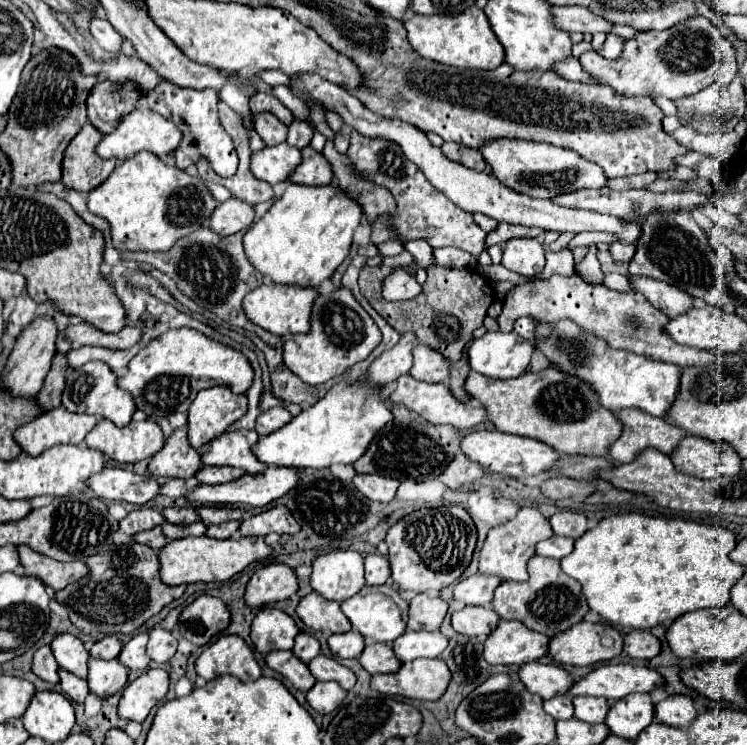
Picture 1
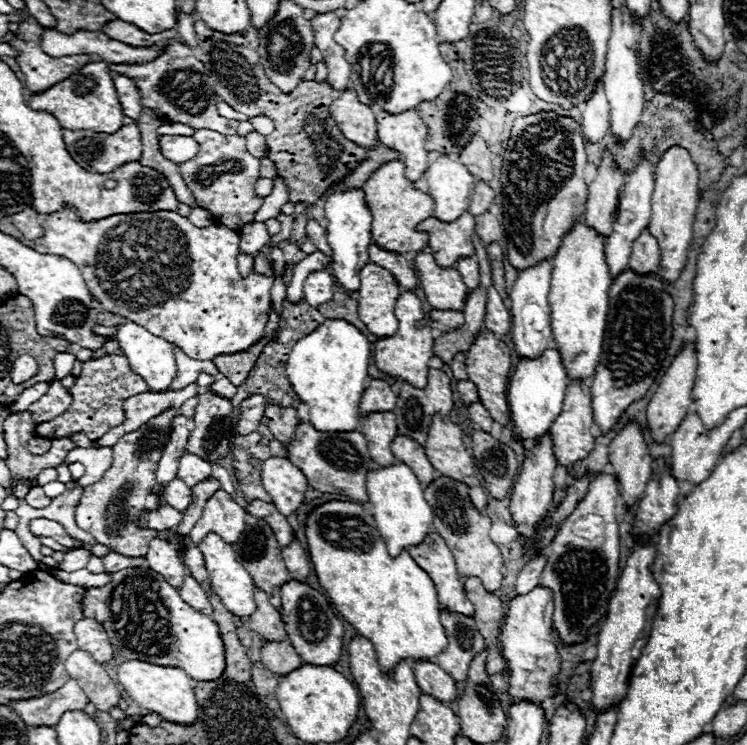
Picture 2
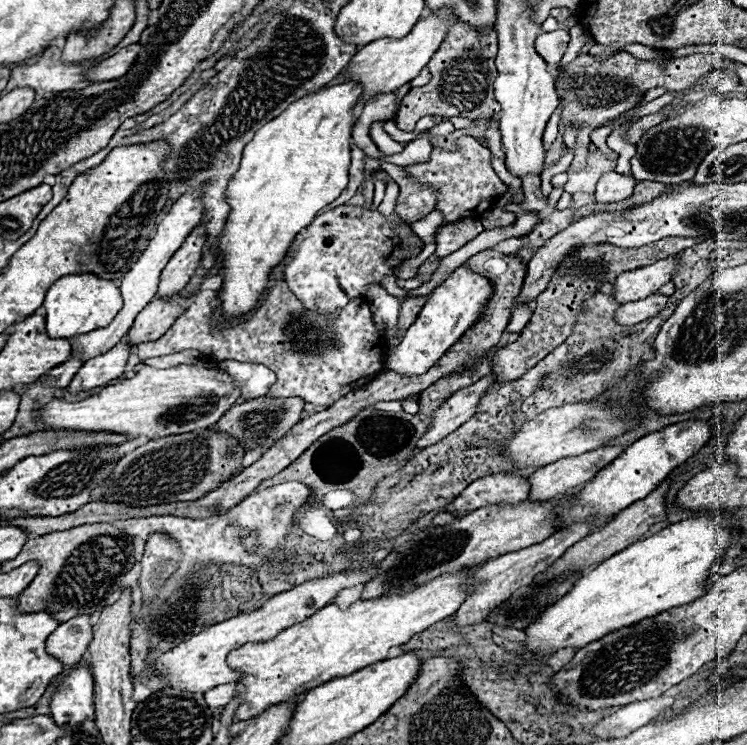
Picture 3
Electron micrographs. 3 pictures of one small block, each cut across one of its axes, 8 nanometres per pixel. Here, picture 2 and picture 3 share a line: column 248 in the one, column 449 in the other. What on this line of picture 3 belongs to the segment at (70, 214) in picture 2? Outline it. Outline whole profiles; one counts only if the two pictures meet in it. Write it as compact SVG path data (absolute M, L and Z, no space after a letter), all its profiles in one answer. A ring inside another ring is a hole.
M460 266L428 296L428 302L424 304L422 312L418 314L416 322L406 330L400 346L396 352L388 358L388 368L394 372L400 372L402 376L416 376L424 374L444 352L480 318L482 308L488 304L492 296L492 284L480 276L468 270L466 266Z

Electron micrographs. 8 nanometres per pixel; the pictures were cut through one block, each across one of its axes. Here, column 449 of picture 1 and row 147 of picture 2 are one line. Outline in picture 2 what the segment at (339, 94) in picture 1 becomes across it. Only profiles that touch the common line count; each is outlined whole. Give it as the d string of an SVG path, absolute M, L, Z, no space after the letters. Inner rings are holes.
M160 136L158 142L162 156L170 162L186 162L198 152L198 142L192 136Z

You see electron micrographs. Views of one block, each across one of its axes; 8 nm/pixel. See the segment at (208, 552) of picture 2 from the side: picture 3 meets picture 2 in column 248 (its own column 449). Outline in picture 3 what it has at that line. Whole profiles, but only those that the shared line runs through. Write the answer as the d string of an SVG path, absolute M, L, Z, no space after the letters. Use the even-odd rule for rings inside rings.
M460 570L456 574L444 574L436 580L430 580L424 586L414 588L408 594L402 596L380 596L374 600L356 600L348 608L338 608L336 604L320 608L316 614L306 618L304 622L298 622L286 630L282 630L276 638L262 642L262 644L244 644L242 648L228 654L228 666L232 670L240 672L240 680L236 682L236 690L232 698L238 698L238 710L234 718L238 722L252 720L260 714L264 714L272 704L280 704L280 700L292 700L292 696L298 696L300 692L308 692L320 684L326 684L328 680L334 680L338 676L348 676L360 668L366 668L368 664L380 662L386 658L388 650L392 646L406 644L414 634L424 632L432 624L452 616L460 602L466 598L466 590L462 584L472 576L474 570Z

